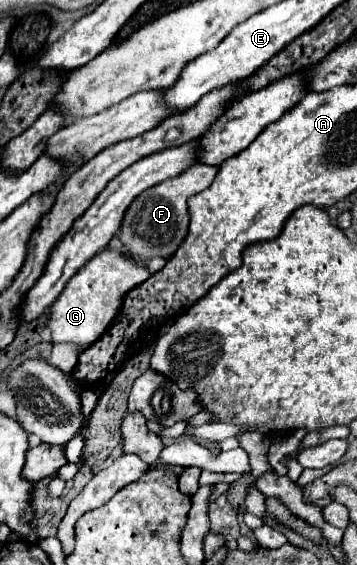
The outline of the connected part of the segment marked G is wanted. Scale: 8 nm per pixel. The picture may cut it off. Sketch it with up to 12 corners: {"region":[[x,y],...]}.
{"region":[[104,249],[52,303],[52,343],[92,345],[148,269]]}

